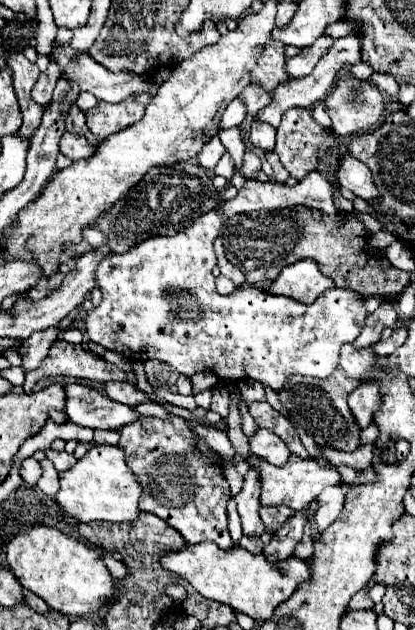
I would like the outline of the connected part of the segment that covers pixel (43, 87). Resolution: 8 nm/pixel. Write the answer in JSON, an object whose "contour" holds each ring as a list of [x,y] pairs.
{"contour":[[[52,60],[52,64],[48,66],[48,70],[38,78],[38,82],[34,84],[32,90],[32,98],[34,102],[38,102],[40,106],[46,106],[52,100],[52,90],[56,86],[56,80],[60,78],[60,70],[56,66],[56,62]]]}

